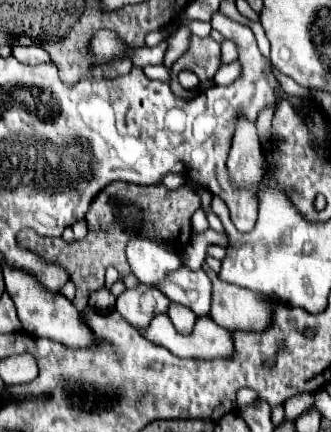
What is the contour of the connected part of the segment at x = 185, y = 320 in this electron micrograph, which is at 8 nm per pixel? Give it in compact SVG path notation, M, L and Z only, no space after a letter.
M170 305L170 309L168 309L168 317L172 319L172 323L174 323L174 327L178 329L178 331L182 331L184 335L186 333L190 333L192 329L194 329L194 323L196 323L196 315L194 315L194 311L190 311L188 307L182 307L182 305Z

